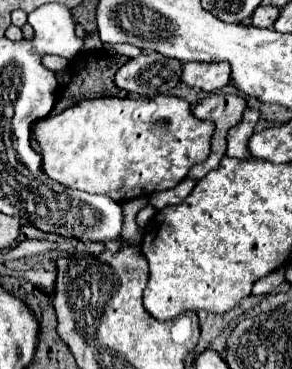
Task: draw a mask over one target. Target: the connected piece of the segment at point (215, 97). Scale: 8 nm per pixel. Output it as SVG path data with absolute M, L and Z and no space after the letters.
M212 93L208 97L204 97L194 109L194 117L200 119L210 119L216 123L216 135L212 141L212 153L204 163L198 163L196 167L190 169L188 177L192 179L202 179L208 171L216 169L220 165L220 159L226 153L226 133L230 127L234 127L236 123L240 123L242 113L246 109L246 101L238 95L220 95L220 93Z

